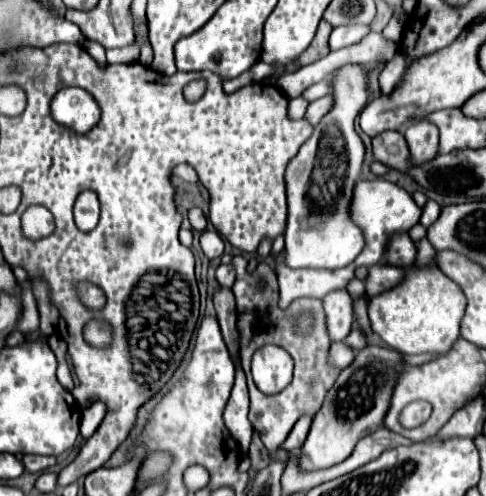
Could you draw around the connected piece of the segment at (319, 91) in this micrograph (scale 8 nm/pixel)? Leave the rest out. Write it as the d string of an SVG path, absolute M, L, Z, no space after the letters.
M322 80L322 82L306 88L306 90L302 92L302 98L304 98L306 102L312 102L312 100L318 100L318 98L326 96L328 92L330 92L330 84L328 84L328 80Z

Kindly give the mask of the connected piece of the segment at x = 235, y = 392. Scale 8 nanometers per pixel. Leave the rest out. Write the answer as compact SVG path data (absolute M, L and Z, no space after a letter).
M236 364L234 388L230 394L230 400L224 408L224 424L234 436L234 440L240 444L240 450L246 454L248 444L252 438L252 424L248 422L248 388L242 368Z

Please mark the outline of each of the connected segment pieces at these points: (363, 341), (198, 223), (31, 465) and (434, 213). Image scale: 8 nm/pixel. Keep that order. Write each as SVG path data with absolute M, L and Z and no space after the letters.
M354 326L354 330L350 332L350 336L344 340L350 348L354 348L354 350L362 350L366 344L368 344L368 338L362 334L362 330L358 328L358 326Z
M198 207L191 208L188 212L188 219L190 221L191 226L195 230L198 230L200 232L205 230L207 225L207 218L200 208Z
M28 454L22 458L22 464L24 464L24 470L28 470L28 472L42 472L42 470L54 466L56 458L54 456L32 456L32 454Z
M428 200L426 206L422 208L422 218L420 218L420 224L422 226L430 226L440 214L440 206L434 202L434 200Z

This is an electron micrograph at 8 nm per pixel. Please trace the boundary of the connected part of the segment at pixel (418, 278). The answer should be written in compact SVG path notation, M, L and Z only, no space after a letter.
M412 264L404 268L404 280L384 294L368 300L368 318L374 334L402 354L448 352L460 336L460 322L466 310L466 296L438 266Z

